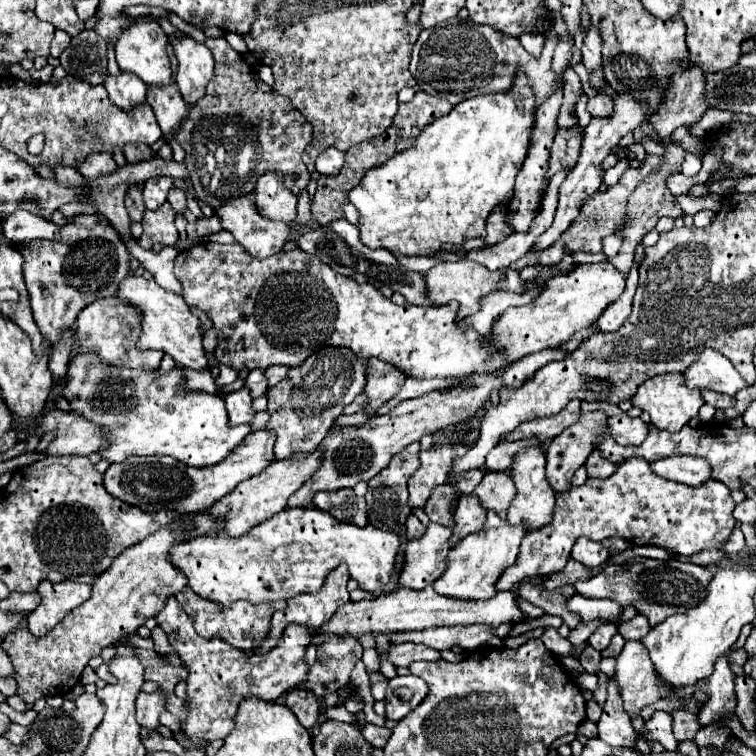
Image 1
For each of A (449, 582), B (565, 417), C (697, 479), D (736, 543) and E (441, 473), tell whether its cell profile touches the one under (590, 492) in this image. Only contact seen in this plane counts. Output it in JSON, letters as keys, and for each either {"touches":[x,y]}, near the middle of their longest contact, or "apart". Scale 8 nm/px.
{"A":{"touches":[512,564]},"B":"apart","C":{"touches":[676,481]},"D":{"touches":[729,537]},"E":"apart"}

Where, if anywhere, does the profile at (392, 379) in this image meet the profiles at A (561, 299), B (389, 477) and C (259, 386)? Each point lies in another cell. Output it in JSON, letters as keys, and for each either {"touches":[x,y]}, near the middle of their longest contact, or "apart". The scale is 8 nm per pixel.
{"A":{"touches":[390,363]},"B":"apart","C":"apart"}

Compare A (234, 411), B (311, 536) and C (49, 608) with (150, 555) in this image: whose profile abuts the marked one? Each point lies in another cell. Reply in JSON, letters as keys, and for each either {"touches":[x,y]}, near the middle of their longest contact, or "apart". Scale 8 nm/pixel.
{"A":"apart","B":{"touches":[174,566]},"C":{"touches":[59,621]}}

